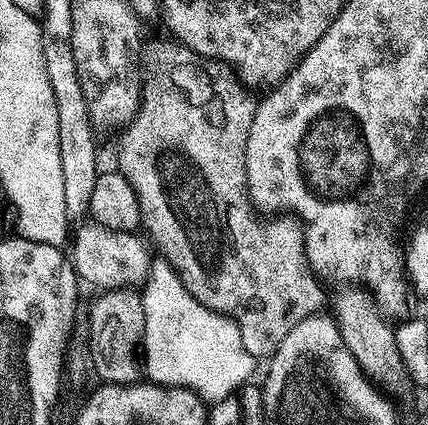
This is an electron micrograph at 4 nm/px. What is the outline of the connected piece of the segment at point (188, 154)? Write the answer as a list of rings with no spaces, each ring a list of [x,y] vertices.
[[[170,40],[167,46],[158,46],[150,54],[150,62],[154,65],[154,75],[147,77],[142,84],[142,97],[138,108],[138,114],[130,121],[130,125],[121,131],[122,143],[118,146],[117,173],[123,174],[132,184],[132,192],[136,192],[136,200],[140,206],[142,217],[140,226],[148,239],[149,245],[167,262],[178,274],[178,279],[188,288],[188,292],[204,308],[212,312],[230,318],[240,328],[240,340],[244,340],[244,348],[255,360],[269,359],[271,354],[276,353],[280,344],[284,344],[284,336],[300,324],[300,320],[308,320],[319,313],[318,310],[326,302],[326,294],[323,283],[312,273],[306,260],[306,244],[303,227],[292,216],[274,216],[269,220],[263,220],[256,213],[250,195],[246,193],[246,145],[248,144],[248,132],[252,128],[252,120],[258,111],[258,102],[253,98],[251,91],[244,85],[233,66],[225,62],[210,60],[205,63],[206,67],[201,70],[196,63],[196,55],[189,48],[183,46],[177,40]]]

